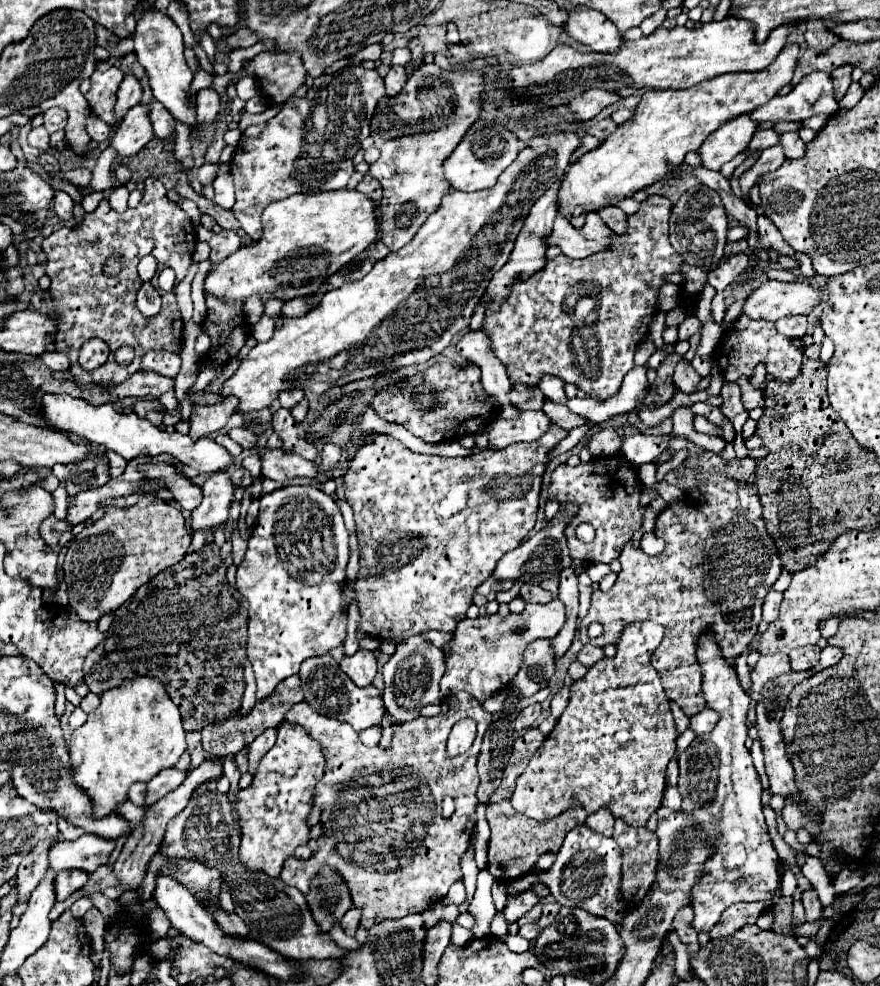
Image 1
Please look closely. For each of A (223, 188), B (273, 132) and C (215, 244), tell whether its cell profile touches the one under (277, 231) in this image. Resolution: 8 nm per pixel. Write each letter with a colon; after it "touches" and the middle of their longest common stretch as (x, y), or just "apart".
A: apart
B: touches (287, 197)
C: touches (227, 257)

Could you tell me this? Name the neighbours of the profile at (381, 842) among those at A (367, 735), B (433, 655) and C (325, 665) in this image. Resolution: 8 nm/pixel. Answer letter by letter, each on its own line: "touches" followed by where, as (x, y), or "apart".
A: touches (363, 743)
B: touches (407, 722)
C: touches (330, 717)

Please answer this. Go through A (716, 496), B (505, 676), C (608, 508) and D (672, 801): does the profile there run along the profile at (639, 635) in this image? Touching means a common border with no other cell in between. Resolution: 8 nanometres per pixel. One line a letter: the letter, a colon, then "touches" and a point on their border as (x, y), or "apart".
A: touches (652, 652)
B: apart
C: apart
D: touches (663, 795)

